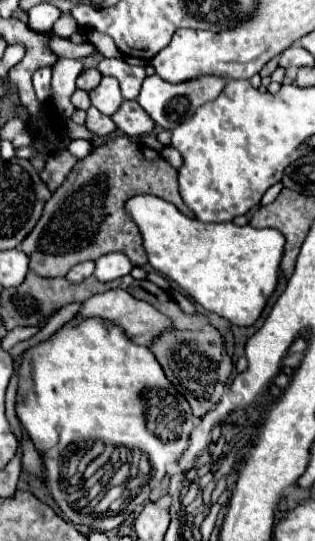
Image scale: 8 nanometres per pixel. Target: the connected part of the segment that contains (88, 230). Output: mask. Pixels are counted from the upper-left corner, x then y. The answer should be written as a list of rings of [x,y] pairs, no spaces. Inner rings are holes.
[[[129,136],[107,138],[89,156],[77,160],[61,188],[45,204],[37,226],[21,242],[21,250],[29,256],[29,270],[43,278],[57,278],[65,276],[75,264],[97,260],[109,252],[125,252],[133,266],[145,266],[147,256],[141,232],[125,212],[125,200],[137,194],[157,194],[175,204],[185,216],[195,218],[179,194],[177,170],[157,150]]]

